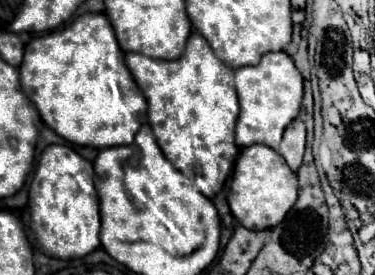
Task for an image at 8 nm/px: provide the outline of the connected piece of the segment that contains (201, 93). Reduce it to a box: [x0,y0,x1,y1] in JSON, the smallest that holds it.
[125,34,239,198]

